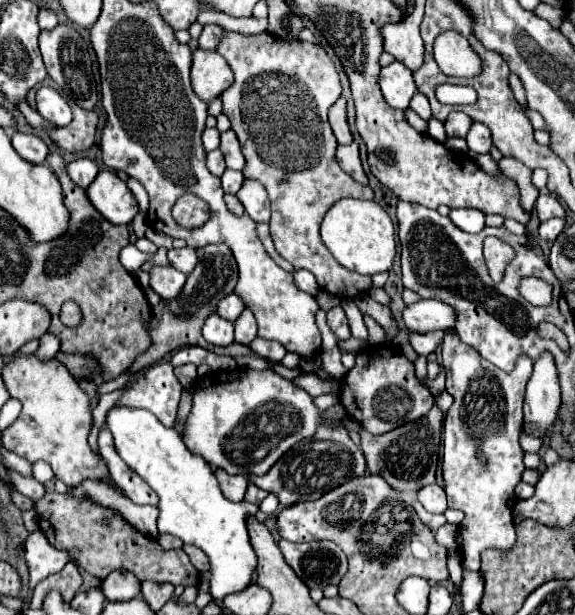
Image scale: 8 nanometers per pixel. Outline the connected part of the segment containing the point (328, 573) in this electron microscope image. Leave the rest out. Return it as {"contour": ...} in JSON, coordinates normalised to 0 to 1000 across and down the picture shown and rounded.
{"contour":[[[487,876],[483,889],[497,915],[539,958],[588,951],[605,928],[602,902],[577,880],[543,880],[518,886]]]}

